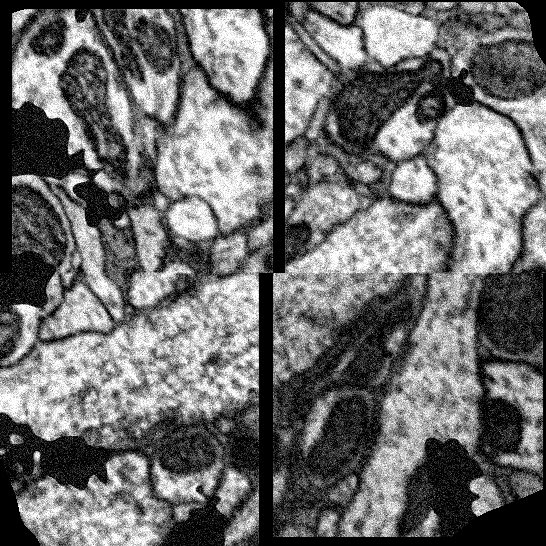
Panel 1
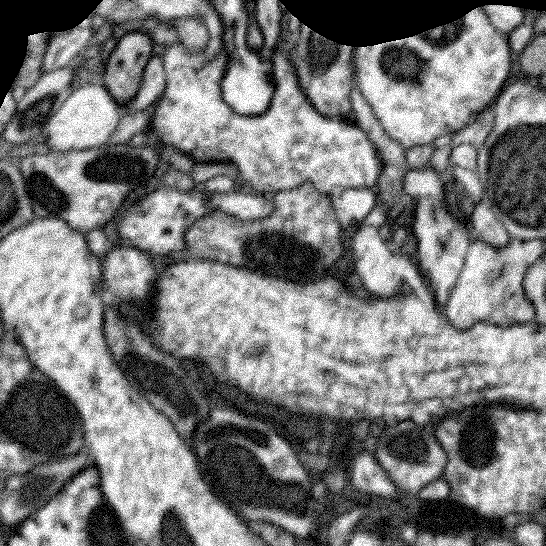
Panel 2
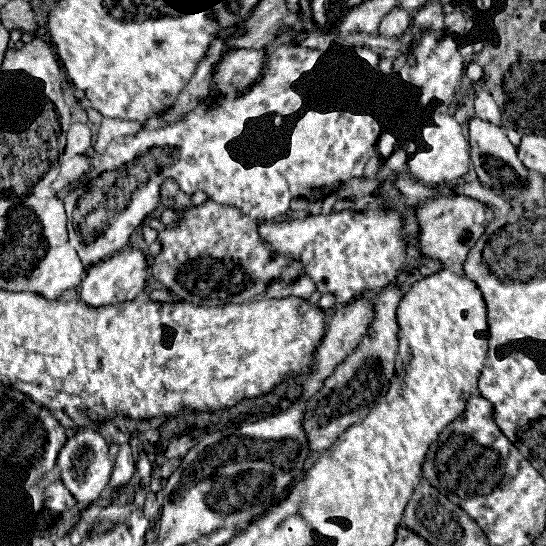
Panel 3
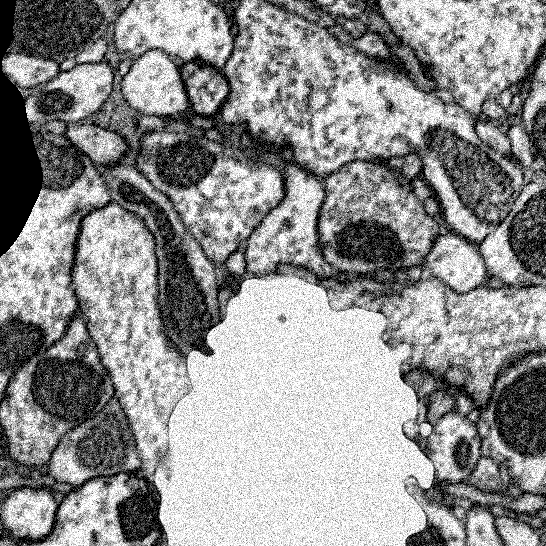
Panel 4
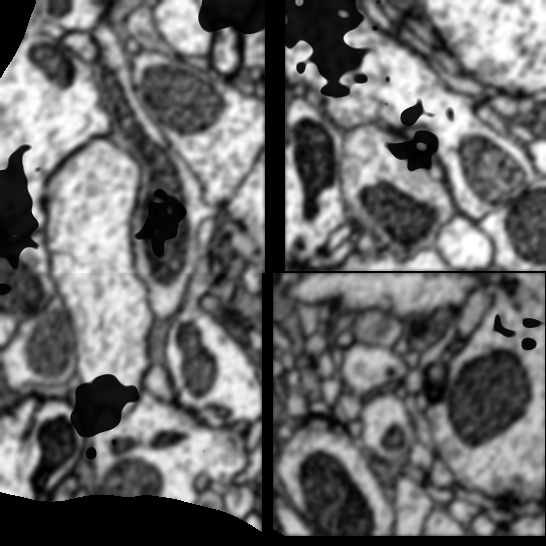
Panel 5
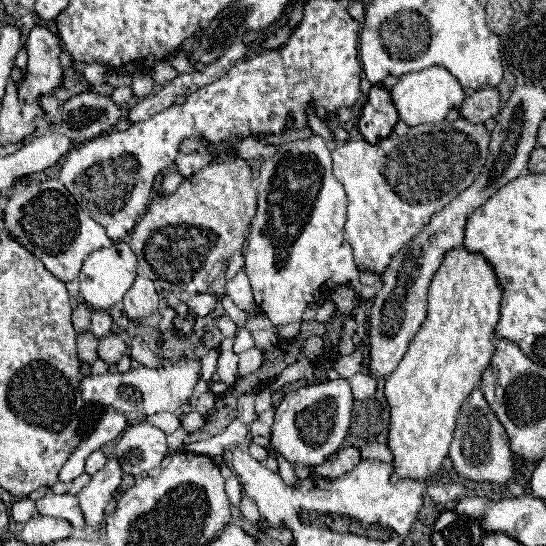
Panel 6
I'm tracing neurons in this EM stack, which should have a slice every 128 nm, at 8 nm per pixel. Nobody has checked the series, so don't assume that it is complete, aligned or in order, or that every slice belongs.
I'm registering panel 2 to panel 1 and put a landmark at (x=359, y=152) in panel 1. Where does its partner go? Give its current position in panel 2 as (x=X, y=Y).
(x=156, y=201)

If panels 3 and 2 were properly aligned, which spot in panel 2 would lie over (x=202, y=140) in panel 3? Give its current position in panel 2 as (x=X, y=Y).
(x=352, y=146)

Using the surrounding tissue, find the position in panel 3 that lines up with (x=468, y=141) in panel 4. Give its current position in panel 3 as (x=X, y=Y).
(x=118, y=160)

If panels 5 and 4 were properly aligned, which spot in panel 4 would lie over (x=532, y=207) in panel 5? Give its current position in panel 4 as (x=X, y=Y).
(x=530, y=218)

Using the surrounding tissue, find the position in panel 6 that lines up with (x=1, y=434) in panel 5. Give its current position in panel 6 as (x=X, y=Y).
(x=506, y=537)

